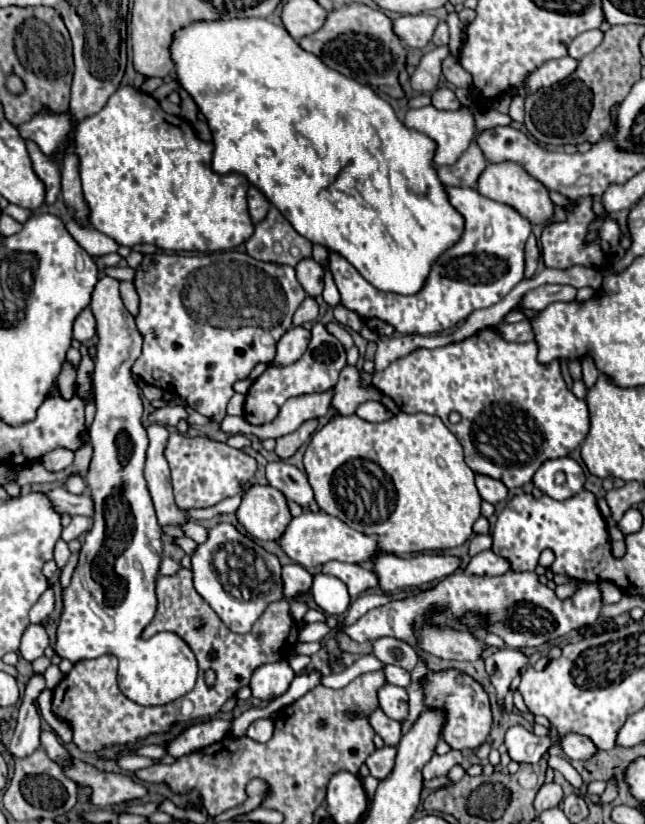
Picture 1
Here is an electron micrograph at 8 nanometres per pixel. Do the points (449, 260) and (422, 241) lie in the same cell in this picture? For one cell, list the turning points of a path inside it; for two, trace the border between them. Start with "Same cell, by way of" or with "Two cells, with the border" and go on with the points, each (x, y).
Two cells, with the border (426, 278), (429, 275), (429, 268), (437, 259), (437, 256), (440, 256), (441, 252), (445, 251), (445, 248), (451, 247), (456, 243), (461, 235)

